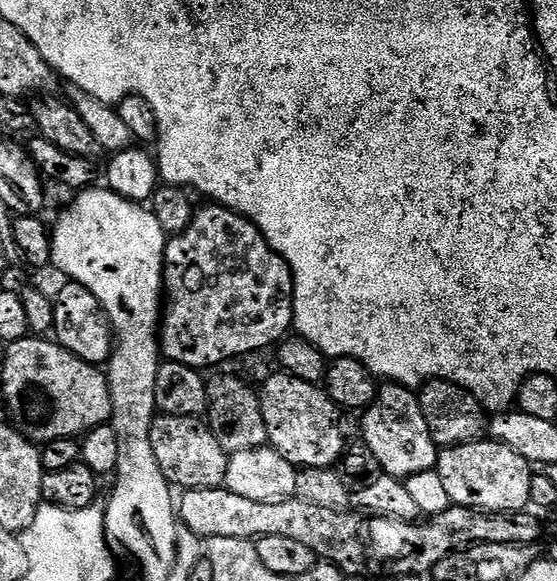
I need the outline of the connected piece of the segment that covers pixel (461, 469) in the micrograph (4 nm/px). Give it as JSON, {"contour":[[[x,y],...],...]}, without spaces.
{"contour":[[[479,440],[447,446],[438,455],[436,467],[440,481],[448,491],[451,503],[467,506],[473,510],[489,510],[491,514],[522,512],[530,506],[531,463],[508,448],[493,440]]]}

